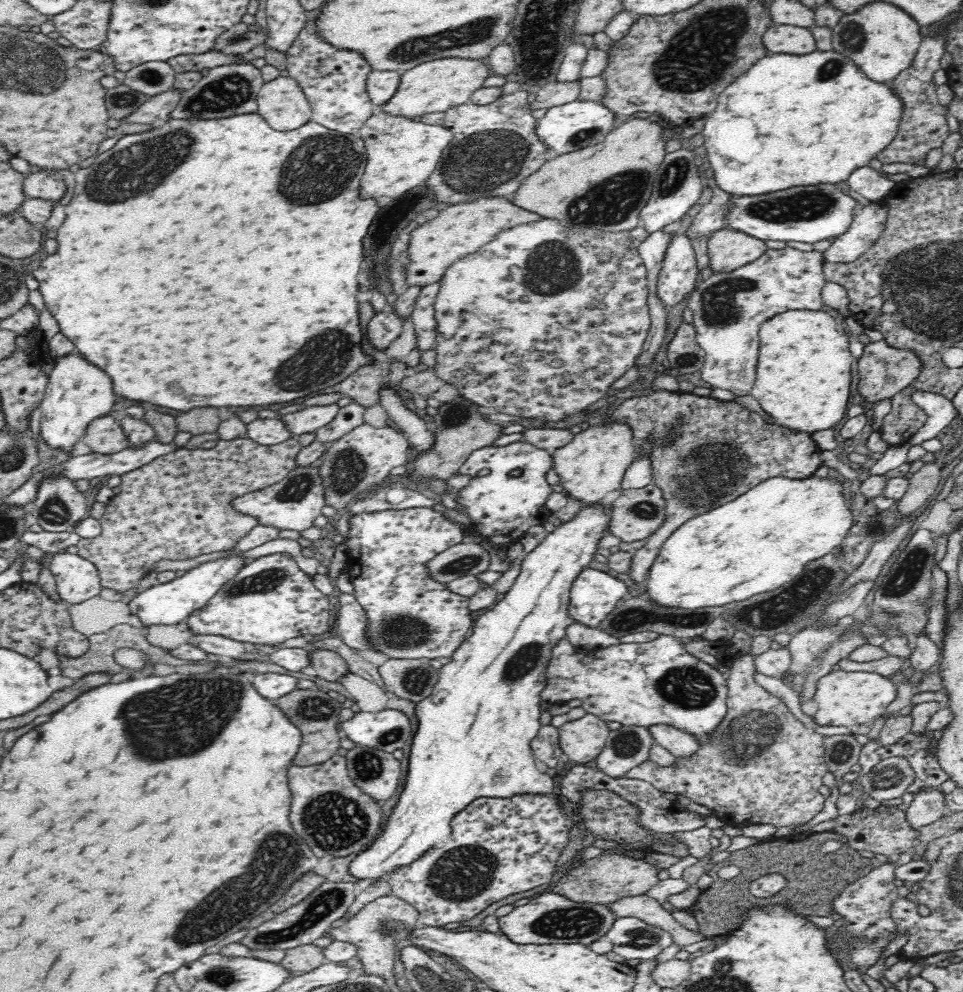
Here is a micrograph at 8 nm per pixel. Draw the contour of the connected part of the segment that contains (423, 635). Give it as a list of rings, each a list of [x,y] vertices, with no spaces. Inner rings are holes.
[[[416,507],[381,512],[361,512],[349,519],[347,565],[344,567],[354,587],[356,600],[366,610],[366,639],[372,649],[402,660],[451,658],[473,629],[469,597],[454,594],[445,584],[429,577],[425,564],[447,548],[465,542],[462,526],[443,517],[438,507]]]

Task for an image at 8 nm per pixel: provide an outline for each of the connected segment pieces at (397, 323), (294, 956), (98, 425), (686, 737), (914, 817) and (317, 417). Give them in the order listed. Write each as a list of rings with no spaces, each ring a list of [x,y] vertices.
[[[373,312],[366,326],[366,336],[376,350],[388,350],[393,340],[402,332],[403,321],[397,314]]]
[[[313,944],[288,949],[279,963],[290,971],[290,976],[302,976],[329,962],[322,949]]]
[[[112,416],[95,419],[84,432],[84,444],[97,454],[117,454],[129,447],[127,436],[119,422]]]
[[[655,724],[647,729],[651,732],[654,742],[678,758],[692,756],[699,749],[700,740],[680,728],[668,724]]]
[[[926,786],[914,796],[905,811],[905,817],[912,828],[918,830],[920,826],[932,824],[942,818],[946,808],[945,793],[938,787]]]
[[[336,403],[330,406],[310,406],[293,414],[286,414],[281,420],[291,436],[297,438],[300,434],[315,433],[316,430],[327,426],[338,412],[339,407]]]

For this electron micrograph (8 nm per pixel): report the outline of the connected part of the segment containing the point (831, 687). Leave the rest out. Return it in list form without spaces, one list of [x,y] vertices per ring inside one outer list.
[[[838,670],[818,679],[814,702],[818,704],[814,722],[820,726],[846,726],[872,724],[886,712],[886,707],[896,698],[896,685],[890,679],[872,672],[845,672]]]

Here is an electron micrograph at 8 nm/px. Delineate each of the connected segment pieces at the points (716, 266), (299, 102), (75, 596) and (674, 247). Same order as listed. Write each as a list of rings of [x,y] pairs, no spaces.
[[[726,227],[708,236],[707,249],[713,272],[732,272],[754,262],[768,248],[764,240]]]
[[[278,76],[262,85],[257,94],[257,113],[280,132],[312,121],[311,104],[298,81],[290,76]]]
[[[60,551],[52,555],[49,567],[62,600],[78,604],[100,594],[102,586],[99,572],[96,565],[89,560],[77,554]]]
[[[681,230],[672,234],[657,280],[657,295],[665,306],[676,306],[696,288],[697,269],[693,241]]]

